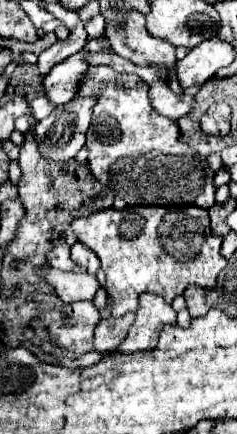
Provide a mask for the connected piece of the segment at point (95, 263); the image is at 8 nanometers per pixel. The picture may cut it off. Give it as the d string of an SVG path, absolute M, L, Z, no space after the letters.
M75 242L71 246L71 260L79 266L85 266L89 274L95 274L99 270L99 260L97 260L97 254L85 246L81 246L79 242Z

